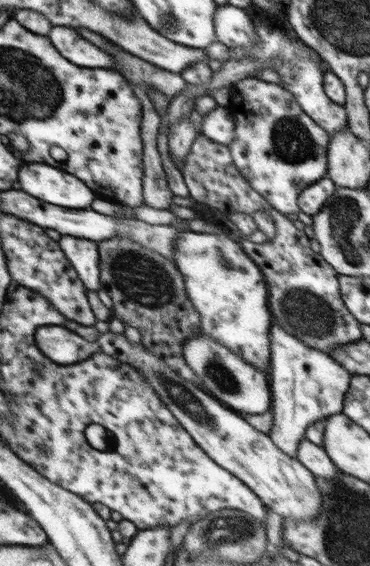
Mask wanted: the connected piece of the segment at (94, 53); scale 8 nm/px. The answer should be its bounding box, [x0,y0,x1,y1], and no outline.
[47,26,122,72]

